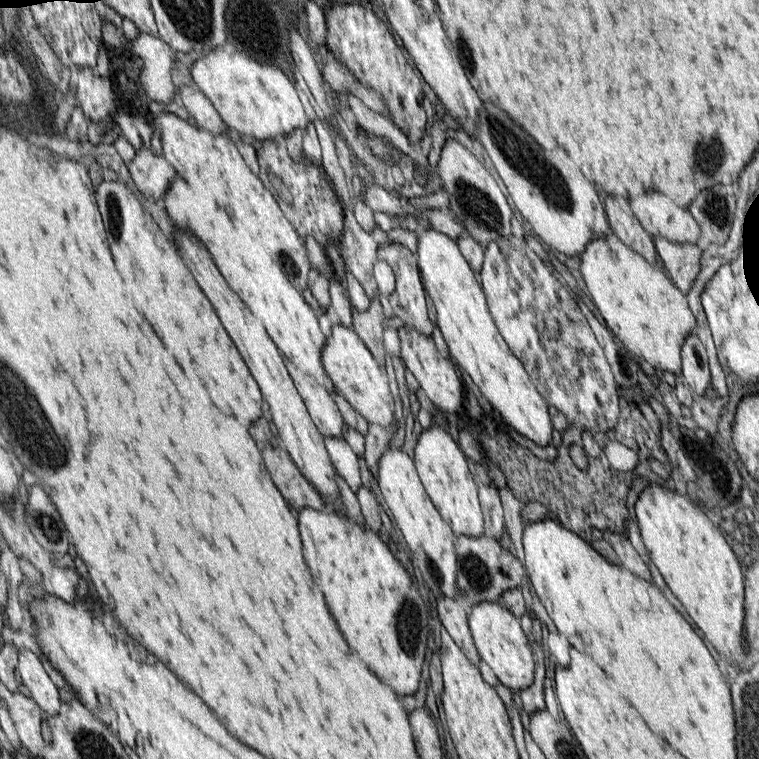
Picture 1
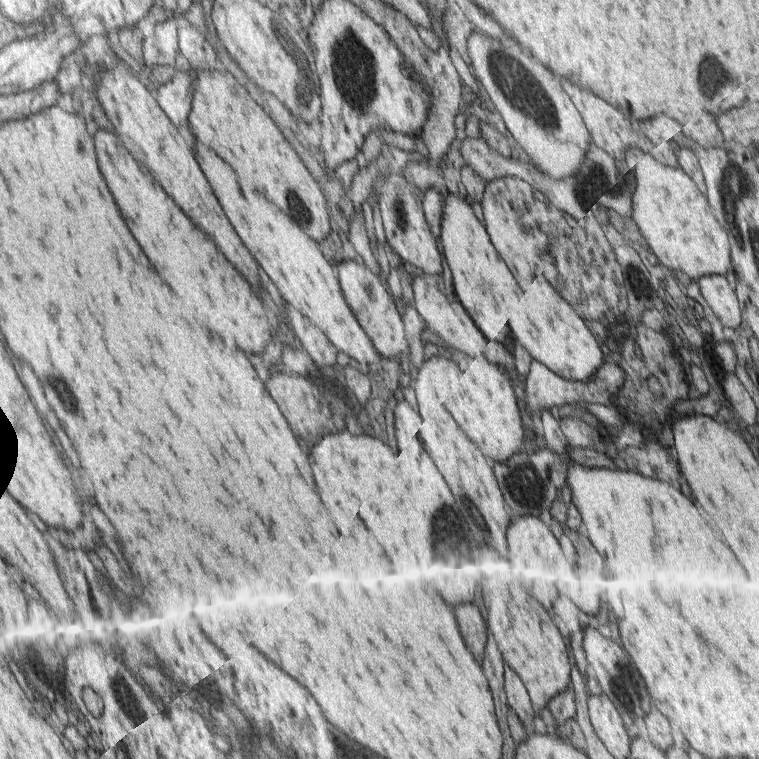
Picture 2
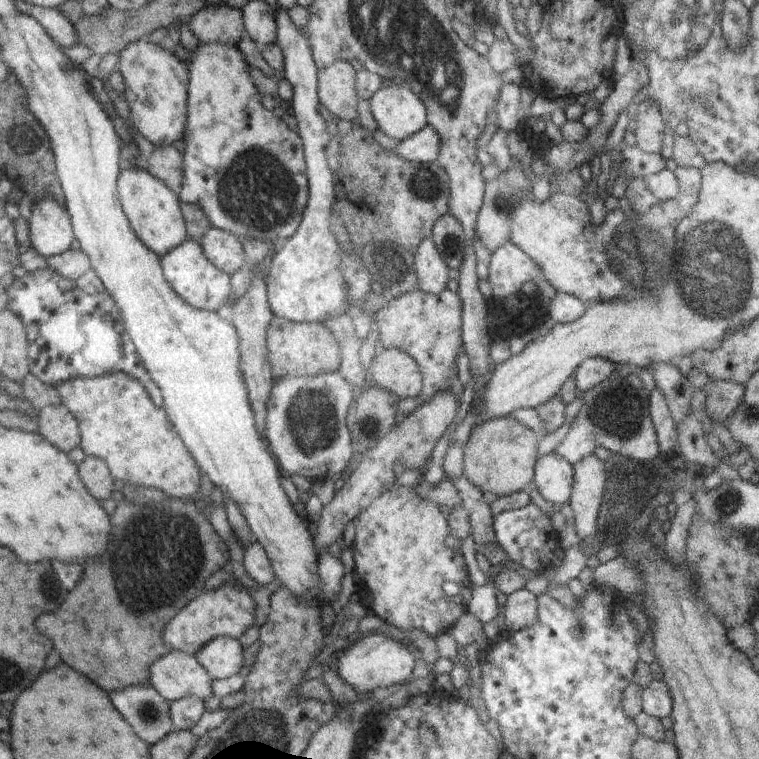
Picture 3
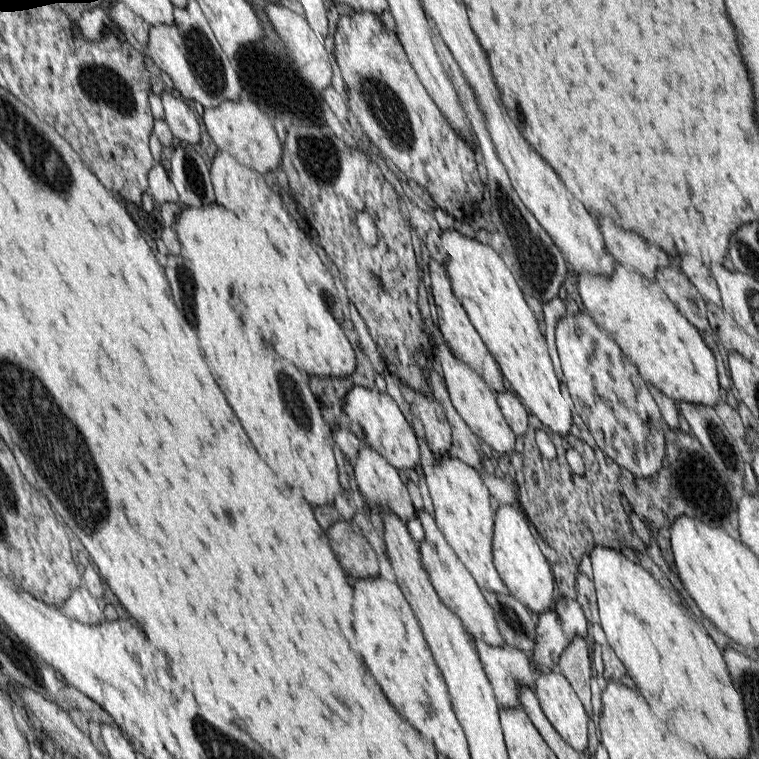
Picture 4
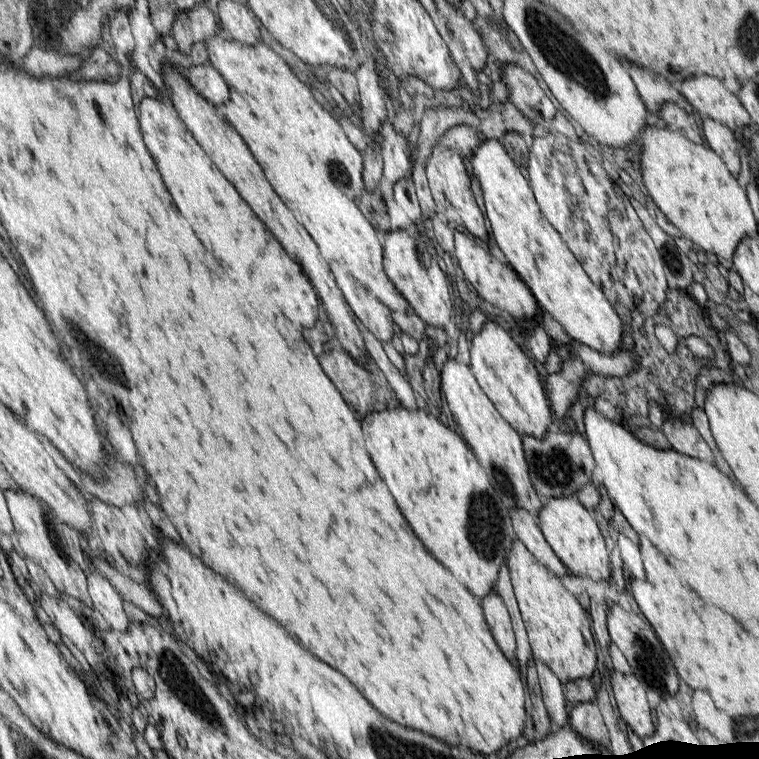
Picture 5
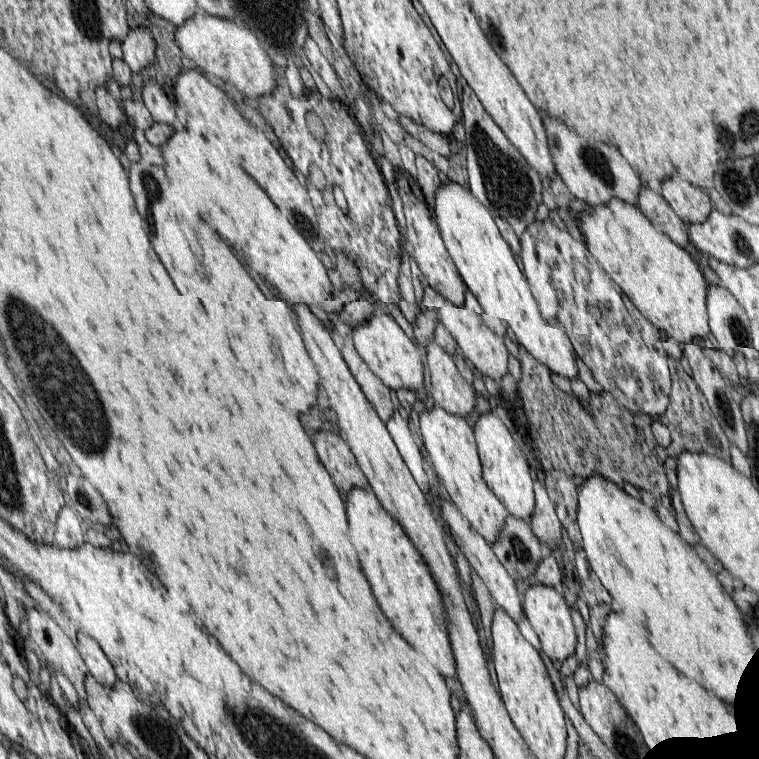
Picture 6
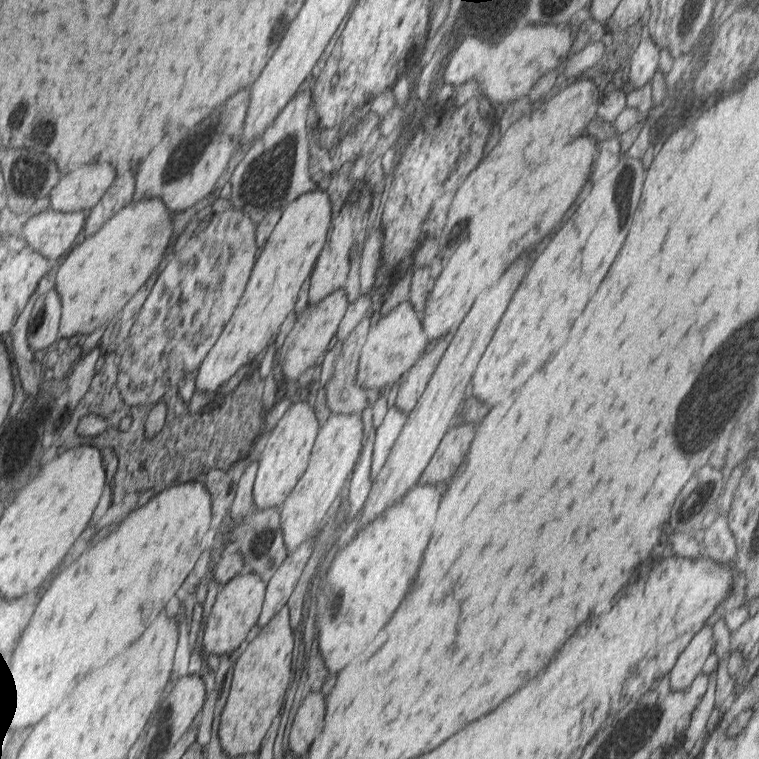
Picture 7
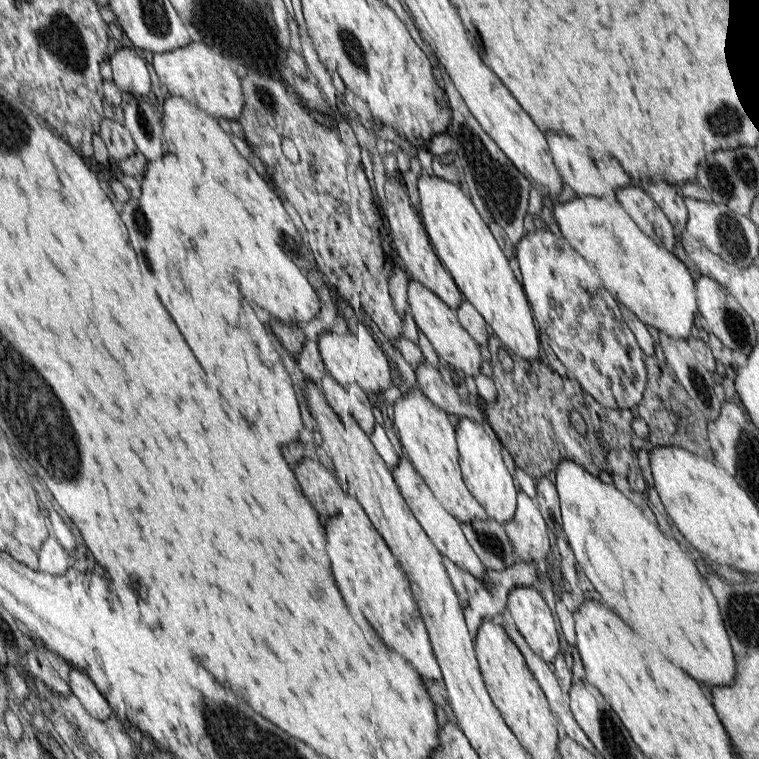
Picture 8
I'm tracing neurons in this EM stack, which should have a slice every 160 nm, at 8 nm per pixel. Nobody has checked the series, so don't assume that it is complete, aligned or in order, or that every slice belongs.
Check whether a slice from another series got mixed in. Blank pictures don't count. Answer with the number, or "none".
3

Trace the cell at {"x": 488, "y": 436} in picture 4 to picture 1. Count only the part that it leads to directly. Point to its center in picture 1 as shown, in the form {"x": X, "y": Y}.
{"x": 435, "y": 375}

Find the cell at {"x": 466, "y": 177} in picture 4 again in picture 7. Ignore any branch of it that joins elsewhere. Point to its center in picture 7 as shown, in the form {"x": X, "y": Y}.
{"x": 390, "y": 24}

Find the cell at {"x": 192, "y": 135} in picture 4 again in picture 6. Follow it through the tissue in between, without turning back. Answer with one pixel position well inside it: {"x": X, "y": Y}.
{"x": 139, "y": 50}

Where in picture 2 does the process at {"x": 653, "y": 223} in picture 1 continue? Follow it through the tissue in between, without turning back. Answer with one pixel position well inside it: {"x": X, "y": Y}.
{"x": 696, "y": 126}

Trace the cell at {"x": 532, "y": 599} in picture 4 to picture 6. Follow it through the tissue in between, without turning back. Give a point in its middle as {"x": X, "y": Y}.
{"x": 505, "y": 472}

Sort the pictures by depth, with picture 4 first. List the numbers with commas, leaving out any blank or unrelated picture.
4, 8, 6, 7, 1, 5, 2

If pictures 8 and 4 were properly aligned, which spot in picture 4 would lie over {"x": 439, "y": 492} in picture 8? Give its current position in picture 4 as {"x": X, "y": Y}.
{"x": 467, "y": 561}

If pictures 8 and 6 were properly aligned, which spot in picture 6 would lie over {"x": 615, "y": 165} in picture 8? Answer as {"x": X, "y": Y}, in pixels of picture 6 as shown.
{"x": 634, "y": 182}

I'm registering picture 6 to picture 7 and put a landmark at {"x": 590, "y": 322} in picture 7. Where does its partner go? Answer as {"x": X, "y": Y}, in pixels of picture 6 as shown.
{"x": 192, "y": 311}

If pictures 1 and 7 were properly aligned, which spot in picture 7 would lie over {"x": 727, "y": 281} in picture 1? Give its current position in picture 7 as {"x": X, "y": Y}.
{"x": 21, "y": 230}

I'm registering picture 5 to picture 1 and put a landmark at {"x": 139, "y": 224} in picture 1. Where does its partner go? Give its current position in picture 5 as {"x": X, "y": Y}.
{"x": 193, "y": 155}

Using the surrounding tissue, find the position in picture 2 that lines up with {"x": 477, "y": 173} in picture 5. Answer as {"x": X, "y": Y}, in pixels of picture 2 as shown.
{"x": 440, "y": 224}

